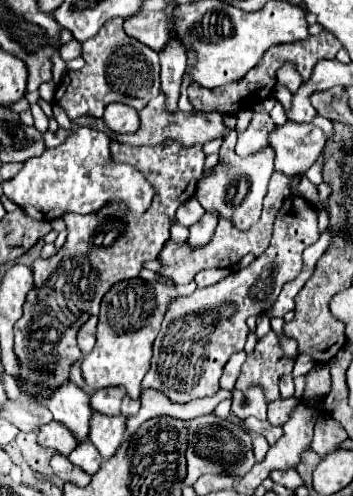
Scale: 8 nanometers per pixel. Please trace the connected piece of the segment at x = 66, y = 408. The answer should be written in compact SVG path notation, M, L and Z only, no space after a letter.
M63 385L63 389L57 389L53 397L47 399L47 409L53 413L53 419L65 425L77 443L85 443L89 437L89 419L91 419L91 409L89 409L89 395L73 385Z

